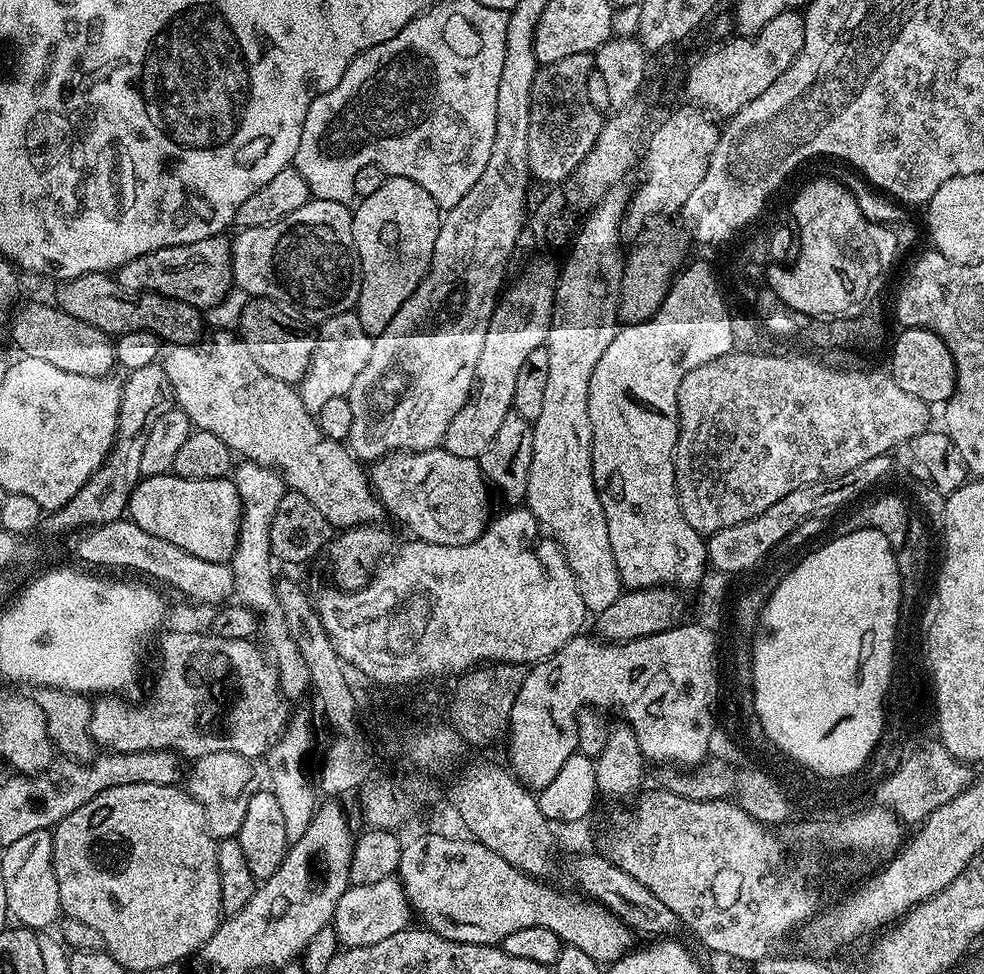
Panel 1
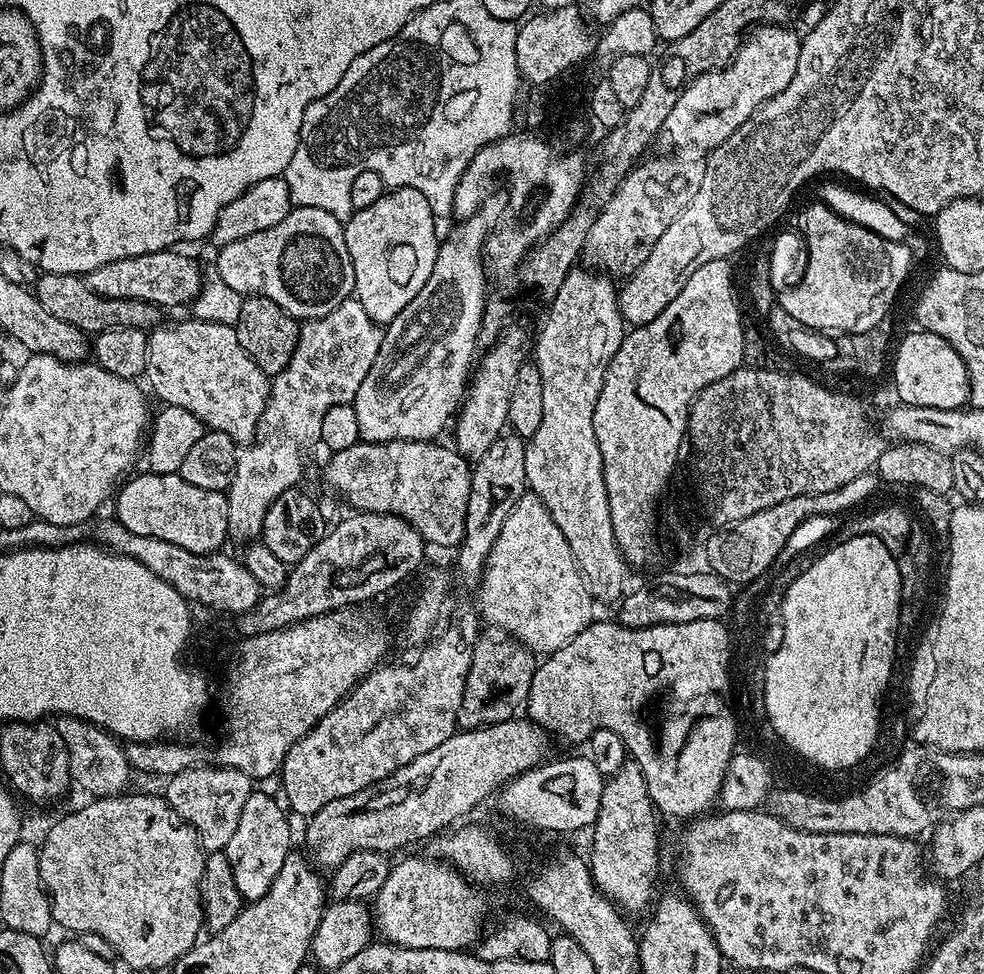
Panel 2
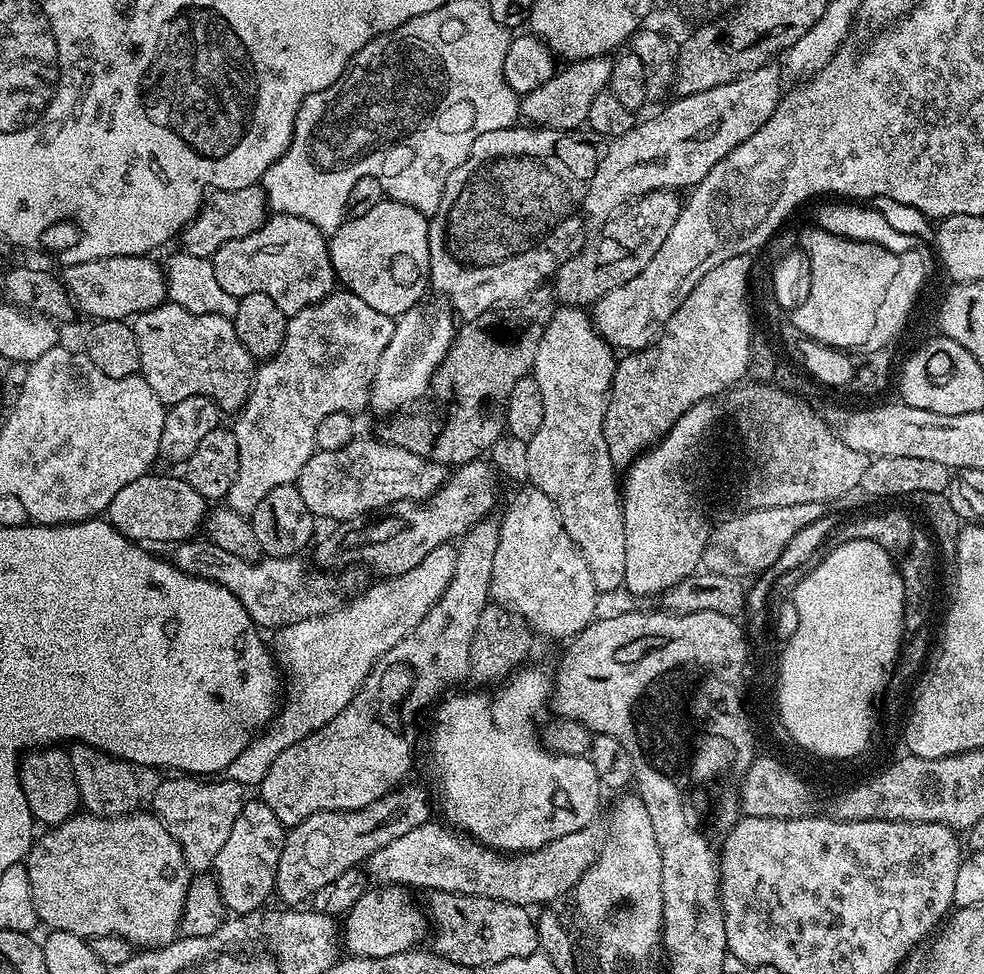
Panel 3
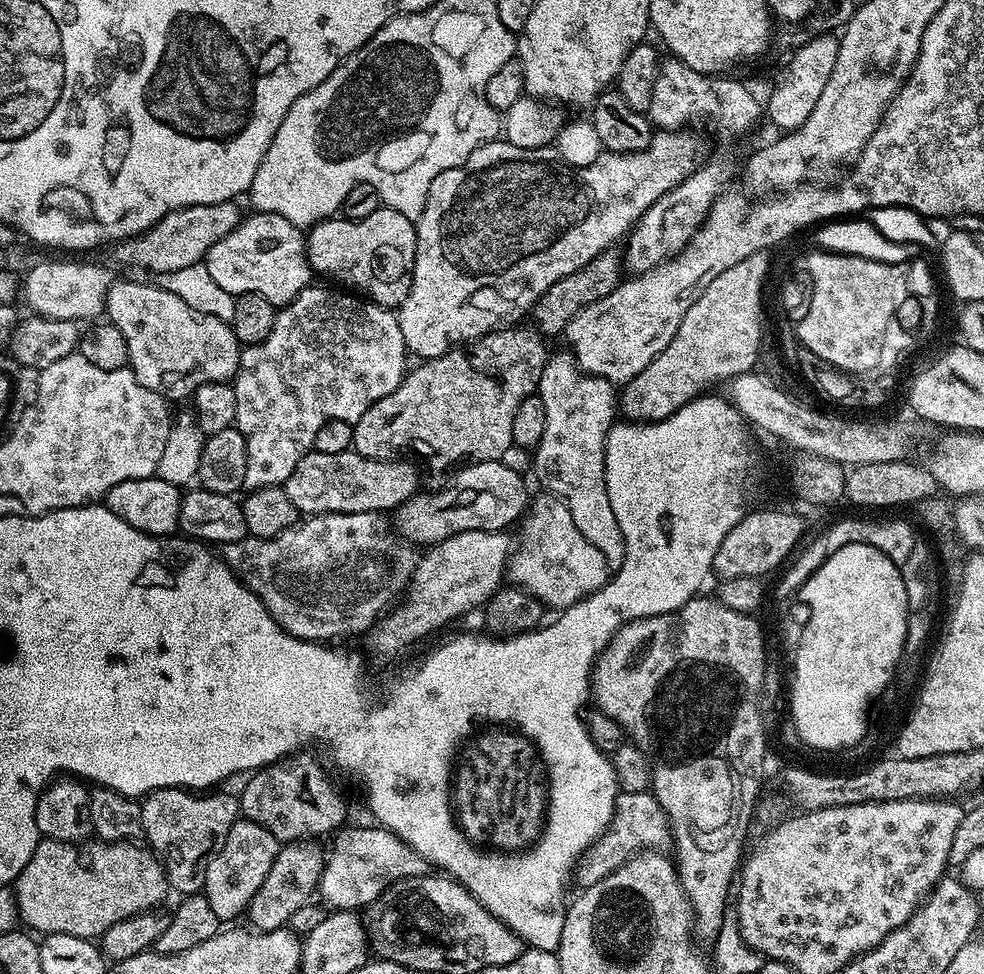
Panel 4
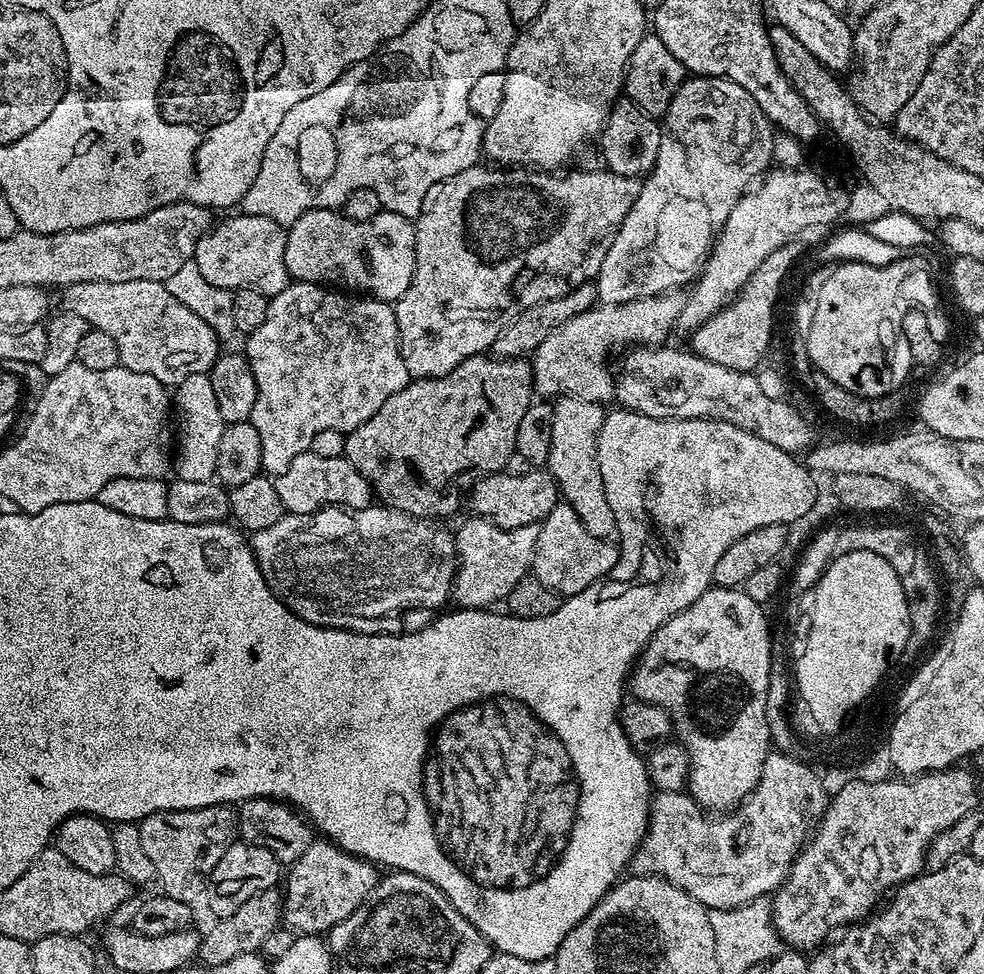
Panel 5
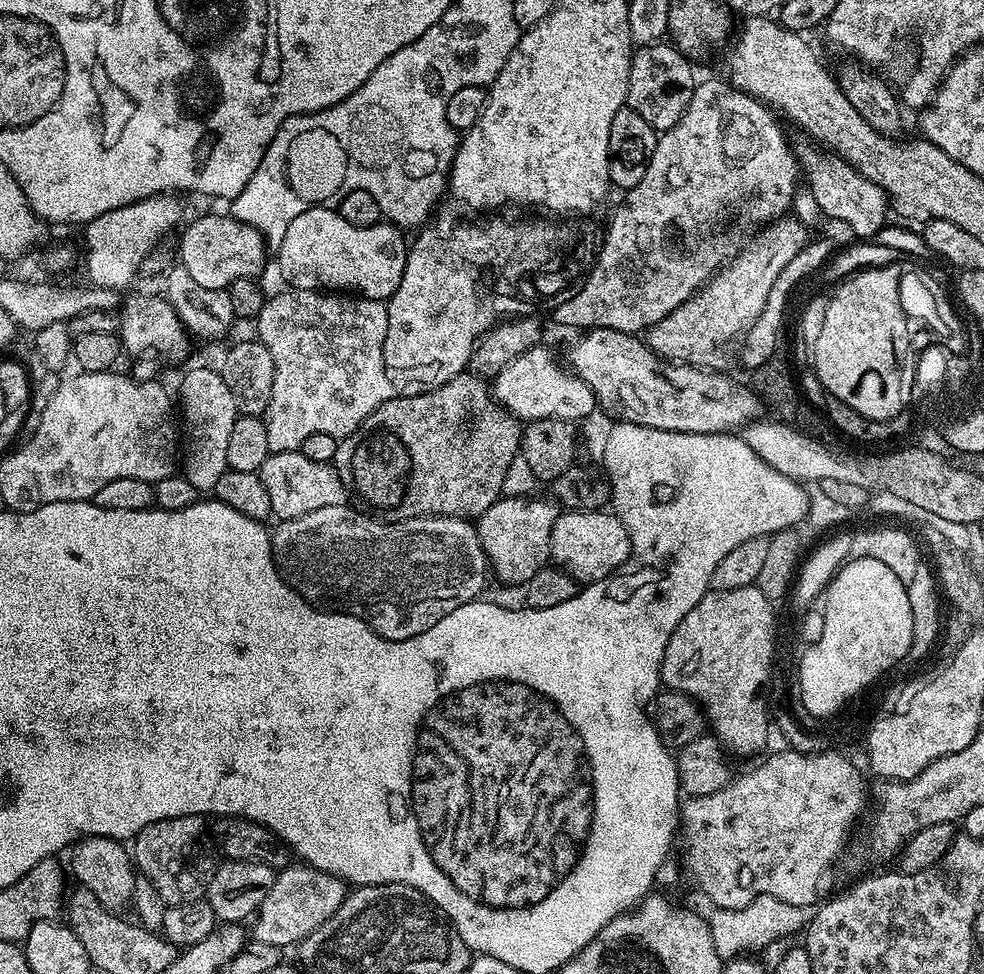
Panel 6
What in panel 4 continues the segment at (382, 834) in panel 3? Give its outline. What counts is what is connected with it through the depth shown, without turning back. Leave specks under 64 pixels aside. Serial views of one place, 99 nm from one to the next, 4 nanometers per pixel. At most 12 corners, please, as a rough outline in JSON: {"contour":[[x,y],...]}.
{"contour":[[285,843],[246,920],[285,927],[317,895],[324,860],[316,844]]}

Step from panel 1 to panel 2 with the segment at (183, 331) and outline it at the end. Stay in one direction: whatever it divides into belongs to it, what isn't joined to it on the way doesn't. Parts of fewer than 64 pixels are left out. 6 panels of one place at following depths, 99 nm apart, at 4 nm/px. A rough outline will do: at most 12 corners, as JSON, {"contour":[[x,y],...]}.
{"contour":[[46,272],[34,285],[54,318],[86,334],[151,330],[159,304],[119,300],[87,279]]}

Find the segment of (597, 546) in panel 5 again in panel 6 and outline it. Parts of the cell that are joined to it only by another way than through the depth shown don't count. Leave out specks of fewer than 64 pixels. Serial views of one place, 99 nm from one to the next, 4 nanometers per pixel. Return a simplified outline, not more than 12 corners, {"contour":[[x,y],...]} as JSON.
{"contour":[[608,510],[561,511],[551,559],[584,586],[632,555]]}

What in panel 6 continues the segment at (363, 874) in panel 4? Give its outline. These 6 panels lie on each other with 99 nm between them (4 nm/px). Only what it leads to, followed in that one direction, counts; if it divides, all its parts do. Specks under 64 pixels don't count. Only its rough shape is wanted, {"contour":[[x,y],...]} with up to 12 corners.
{"contour":[[303,862],[277,871],[254,913],[266,946],[299,945],[342,906],[345,881]]}

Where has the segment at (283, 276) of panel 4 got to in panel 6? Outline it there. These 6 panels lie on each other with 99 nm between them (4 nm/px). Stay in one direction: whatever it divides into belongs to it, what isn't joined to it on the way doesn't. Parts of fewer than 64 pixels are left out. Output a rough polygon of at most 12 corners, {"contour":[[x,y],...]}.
{"contour":[[231,214],[187,221],[178,264],[207,289],[259,277],[264,235]]}

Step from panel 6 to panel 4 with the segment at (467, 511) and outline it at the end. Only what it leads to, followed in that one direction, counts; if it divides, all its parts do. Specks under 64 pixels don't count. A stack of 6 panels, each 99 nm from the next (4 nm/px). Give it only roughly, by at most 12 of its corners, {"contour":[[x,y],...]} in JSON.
{"contour":[[501,327],[352,425],[371,460],[499,460],[549,349]]}

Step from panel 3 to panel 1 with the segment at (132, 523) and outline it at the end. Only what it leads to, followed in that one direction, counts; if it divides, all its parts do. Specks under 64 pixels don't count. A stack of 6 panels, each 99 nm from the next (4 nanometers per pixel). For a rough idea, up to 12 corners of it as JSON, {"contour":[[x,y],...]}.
{"contour":[[143,477],[127,515],[210,562],[240,536],[232,478]]}

